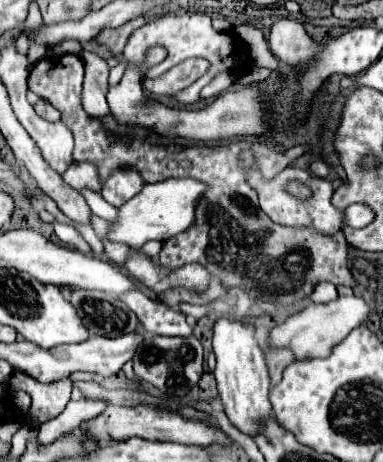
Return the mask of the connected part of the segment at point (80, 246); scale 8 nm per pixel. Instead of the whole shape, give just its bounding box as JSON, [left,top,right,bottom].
[55,224,91,252]

